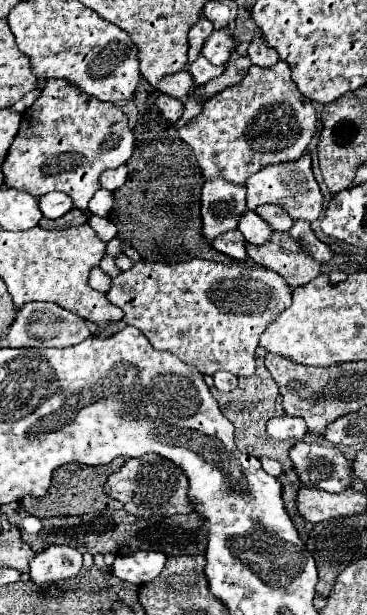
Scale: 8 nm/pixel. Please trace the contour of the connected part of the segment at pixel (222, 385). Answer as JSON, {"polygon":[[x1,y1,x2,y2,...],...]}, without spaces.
{"polygon":[[215,372,213,382,215,382,215,388,221,392,229,392,229,390,237,388,237,376,233,376,229,372]]}

